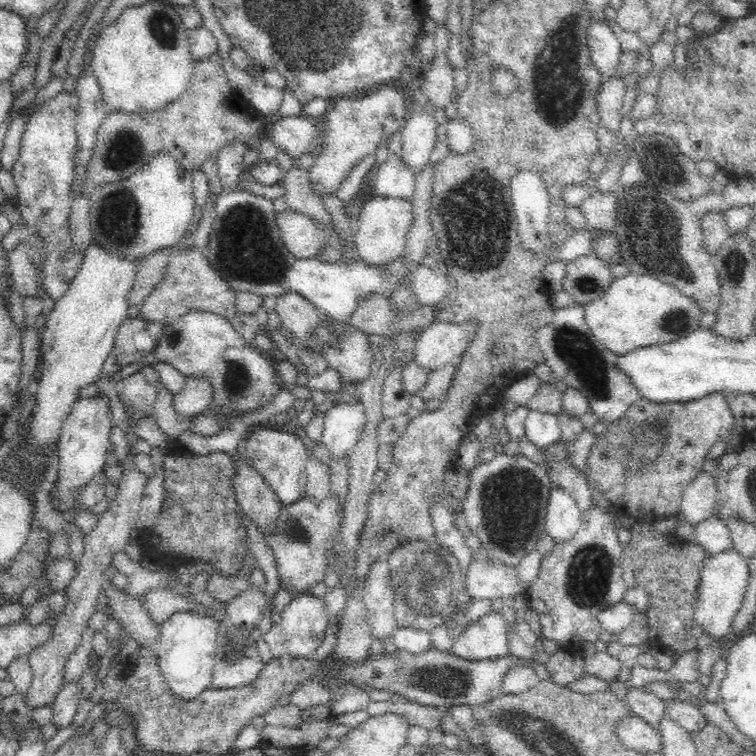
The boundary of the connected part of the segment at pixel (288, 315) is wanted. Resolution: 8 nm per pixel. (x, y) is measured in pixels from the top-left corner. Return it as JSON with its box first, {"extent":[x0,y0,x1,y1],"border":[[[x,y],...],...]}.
{"extent":[275,293,322,352],"border":[[[287,293],[276,297],[275,312],[282,322],[281,326],[289,330],[296,339],[300,349],[311,348],[320,352],[321,346],[315,346],[312,336],[318,328],[318,318],[322,315],[309,300],[297,293]]]}

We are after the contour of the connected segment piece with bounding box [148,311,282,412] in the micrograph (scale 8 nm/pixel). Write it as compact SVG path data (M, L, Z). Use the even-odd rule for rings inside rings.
M198 311L189 312L172 324L165 325L156 350L148 357L149 364L166 363L173 366L184 378L207 378L213 386L213 403L209 409L218 412L228 412L226 408L230 406L237 410L250 410L271 402L282 387L277 381L275 362L276 359L263 355L257 348L251 348L225 317Z

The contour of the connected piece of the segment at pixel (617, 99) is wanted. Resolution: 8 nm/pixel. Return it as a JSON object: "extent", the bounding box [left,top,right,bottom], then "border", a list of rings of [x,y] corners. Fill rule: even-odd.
{"extent":[597,79,626,134],"border":[[[622,79],[603,81],[597,94],[597,107],[601,118],[601,126],[616,134],[620,131],[623,118],[622,105],[626,87]]]}

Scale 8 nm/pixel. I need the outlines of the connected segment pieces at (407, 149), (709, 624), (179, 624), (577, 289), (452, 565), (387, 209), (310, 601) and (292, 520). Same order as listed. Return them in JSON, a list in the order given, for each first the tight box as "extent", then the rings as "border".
[{"extent":[401,106,441,172],"border":[[[414,106],[408,113],[406,128],[401,132],[401,159],[416,172],[424,168],[430,162],[429,156],[441,130],[430,106]]]},{"extent":[693,547,748,638],"border":[[[734,547],[706,558],[700,572],[700,582],[697,588],[698,598],[693,606],[695,624],[702,626],[703,634],[710,634],[714,638],[722,638],[728,634],[730,624],[740,610],[748,578],[747,560]]]},{"extent":[157,610,218,700],"border":[[[196,610],[178,612],[161,626],[157,640],[161,653],[157,663],[164,681],[176,697],[191,700],[211,689],[218,637],[218,623]]]},{"extent":[563,255,614,306],"border":[[[593,255],[582,256],[568,262],[563,290],[576,304],[584,306],[602,298],[614,280],[610,263]]]},{"extent":[387,538,467,632],"border":[[[432,538],[429,540],[404,540],[387,555],[392,587],[395,596],[394,618],[398,627],[412,627],[432,632],[436,626],[442,626],[448,616],[459,608],[459,592],[462,592],[467,571],[463,570],[458,557],[440,546]]]},{"extent":[354,197,416,265],"border":[[[376,197],[375,200],[362,202],[358,214],[360,220],[354,235],[356,256],[365,264],[384,265],[399,258],[406,250],[410,230],[414,228],[416,213],[410,198]]]},{"extent":[281,592,329,658],"border":[[[308,592],[298,595],[281,613],[282,629],[290,657],[311,658],[325,639],[329,625],[324,600]]]},{"extent":[265,494,343,592],"border":[[[332,494],[319,505],[308,497],[297,500],[293,505],[283,505],[279,516],[281,519],[277,522],[279,529],[265,538],[276,557],[281,586],[304,592],[324,579],[328,571],[326,551],[334,548],[340,539],[343,515],[338,513],[338,501]]]}]

